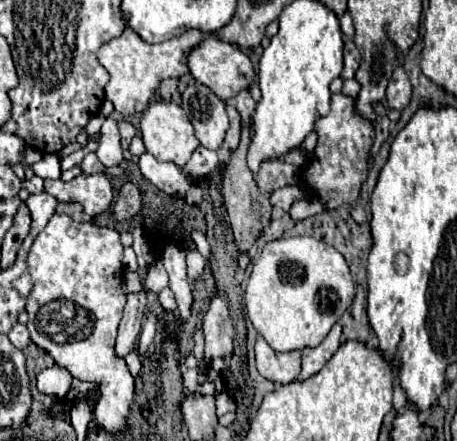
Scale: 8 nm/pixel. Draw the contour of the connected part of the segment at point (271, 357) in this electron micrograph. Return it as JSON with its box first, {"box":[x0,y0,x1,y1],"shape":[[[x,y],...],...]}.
{"box":[256,337,300,383],"shape":[[[258,337],[256,341],[256,367],[262,377],[274,383],[292,383],[300,373],[300,351],[276,353]]]}

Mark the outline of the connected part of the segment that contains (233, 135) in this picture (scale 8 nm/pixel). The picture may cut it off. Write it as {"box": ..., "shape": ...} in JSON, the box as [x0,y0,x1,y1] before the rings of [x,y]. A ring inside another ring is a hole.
{"box":[222,105,242,151],"shape":[[[226,105],[226,113],[230,117],[230,129],[226,133],[222,149],[224,151],[234,151],[238,147],[238,141],[240,141],[240,125],[242,125],[242,121],[240,121],[240,115],[238,115],[238,111],[234,107]]]}

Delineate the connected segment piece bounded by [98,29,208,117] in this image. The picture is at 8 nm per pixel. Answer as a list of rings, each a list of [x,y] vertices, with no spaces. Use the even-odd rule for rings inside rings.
[[[126,29],[120,37],[104,43],[104,47],[100,47],[100,51],[98,51],[98,61],[110,75],[110,81],[104,87],[106,99],[112,101],[114,109],[118,113],[122,113],[124,117],[144,111],[148,107],[156,87],[164,79],[168,79],[168,77],[182,77],[182,75],[188,73],[184,55],[186,55],[186,51],[196,47],[206,35],[208,33],[192,29],[192,31],[186,31],[180,37],[168,39],[168,41],[158,43],[158,45],[150,45],[150,43],[144,43],[134,31]]]

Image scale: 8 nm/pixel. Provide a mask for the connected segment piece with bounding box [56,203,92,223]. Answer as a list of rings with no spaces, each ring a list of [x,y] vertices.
[[[59,203],[56,207],[56,212],[70,215],[72,219],[81,223],[92,221],[92,218],[84,213],[83,207],[79,203]]]

